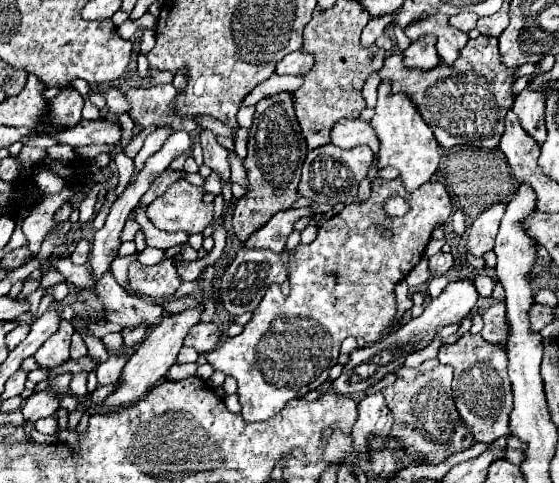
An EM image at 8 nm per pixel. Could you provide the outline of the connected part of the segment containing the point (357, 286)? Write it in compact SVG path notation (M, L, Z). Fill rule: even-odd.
M377 178L367 202L345 206L337 216L319 228L313 244L299 244L295 252L289 252L289 298L283 298L279 286L271 286L271 290L267 290L261 304L253 312L253 318L245 330L239 336L227 338L207 354L207 362L215 370L221 370L225 376L233 376L237 380L237 394L243 406L241 416L247 422L267 420L283 410L289 400L301 398L307 392L319 388L329 378L329 370L337 364L339 348L345 338L365 338L367 342L381 340L397 312L393 292L395 284L405 280L411 268L421 260L431 232L437 226L443 226L451 212L451 196L441 182L427 182L415 192L407 192L399 178ZM395 194L399 194L411 206L409 212L401 218L389 218L383 210L385 200ZM383 230L393 230L393 238L383 238Z

